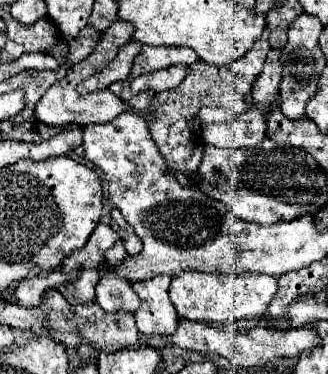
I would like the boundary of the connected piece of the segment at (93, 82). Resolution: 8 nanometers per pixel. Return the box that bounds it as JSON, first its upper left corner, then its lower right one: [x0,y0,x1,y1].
[76,42,142,94]

